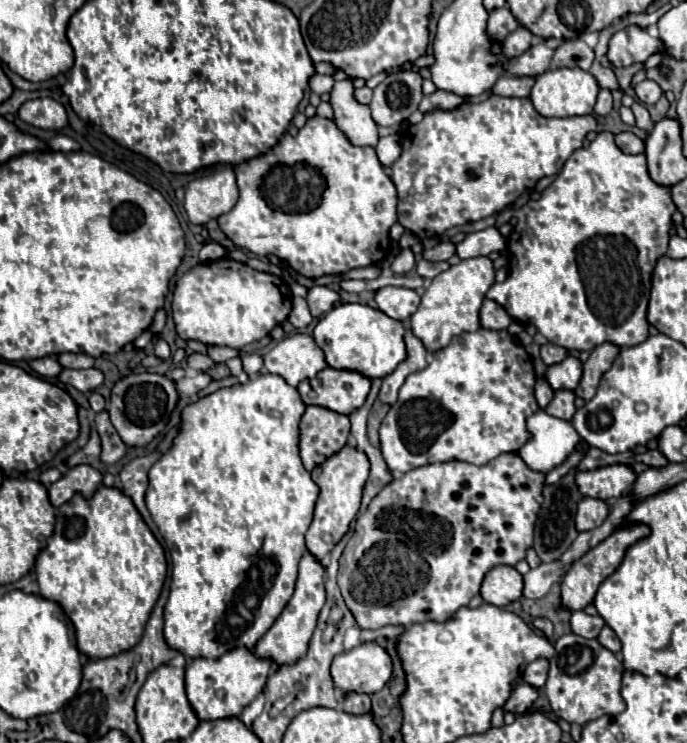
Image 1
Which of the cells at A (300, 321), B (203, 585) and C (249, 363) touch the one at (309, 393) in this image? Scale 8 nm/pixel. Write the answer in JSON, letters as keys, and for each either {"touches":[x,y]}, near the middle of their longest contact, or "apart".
{"A":"apart","B":{"touches":[300,396]},"C":"apart"}

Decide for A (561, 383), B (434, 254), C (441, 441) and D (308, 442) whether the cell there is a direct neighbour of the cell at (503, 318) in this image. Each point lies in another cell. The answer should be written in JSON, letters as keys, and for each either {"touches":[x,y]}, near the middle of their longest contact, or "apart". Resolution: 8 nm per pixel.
{"A":"apart","B":"apart","C":{"touches":[492,329]},"D":"apart"}

